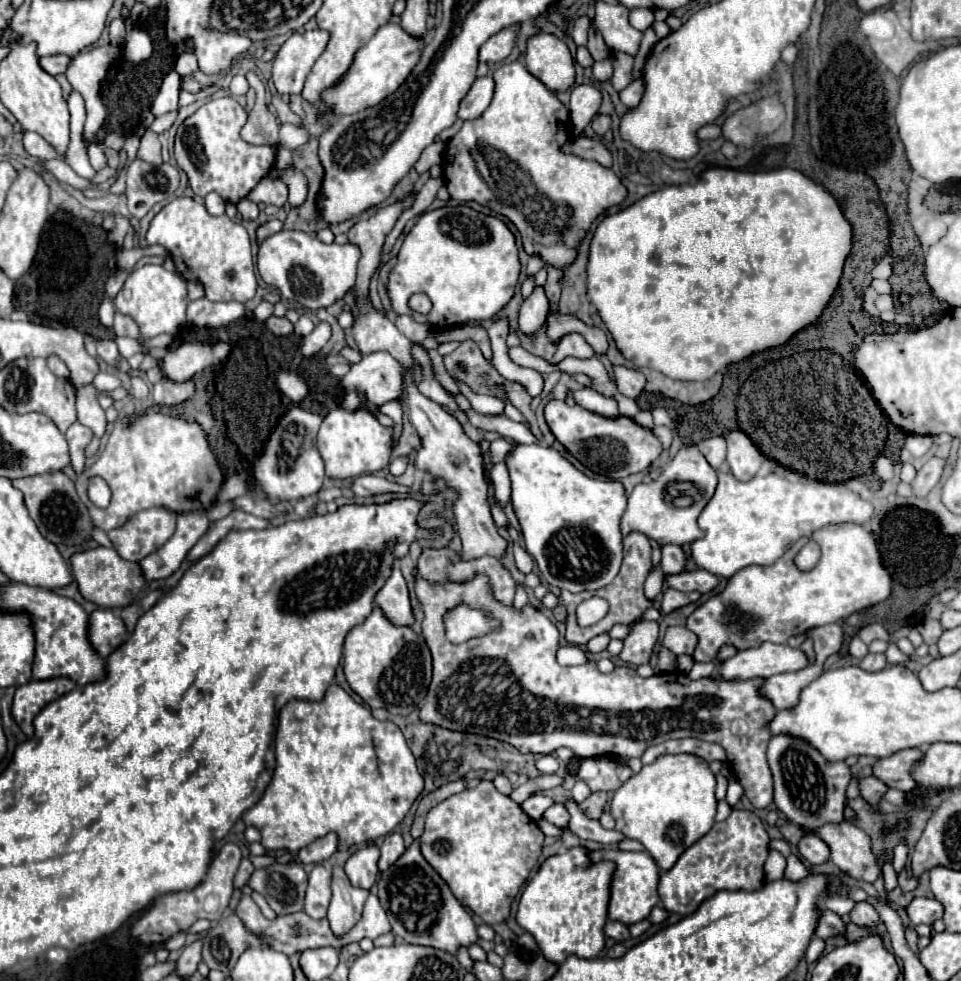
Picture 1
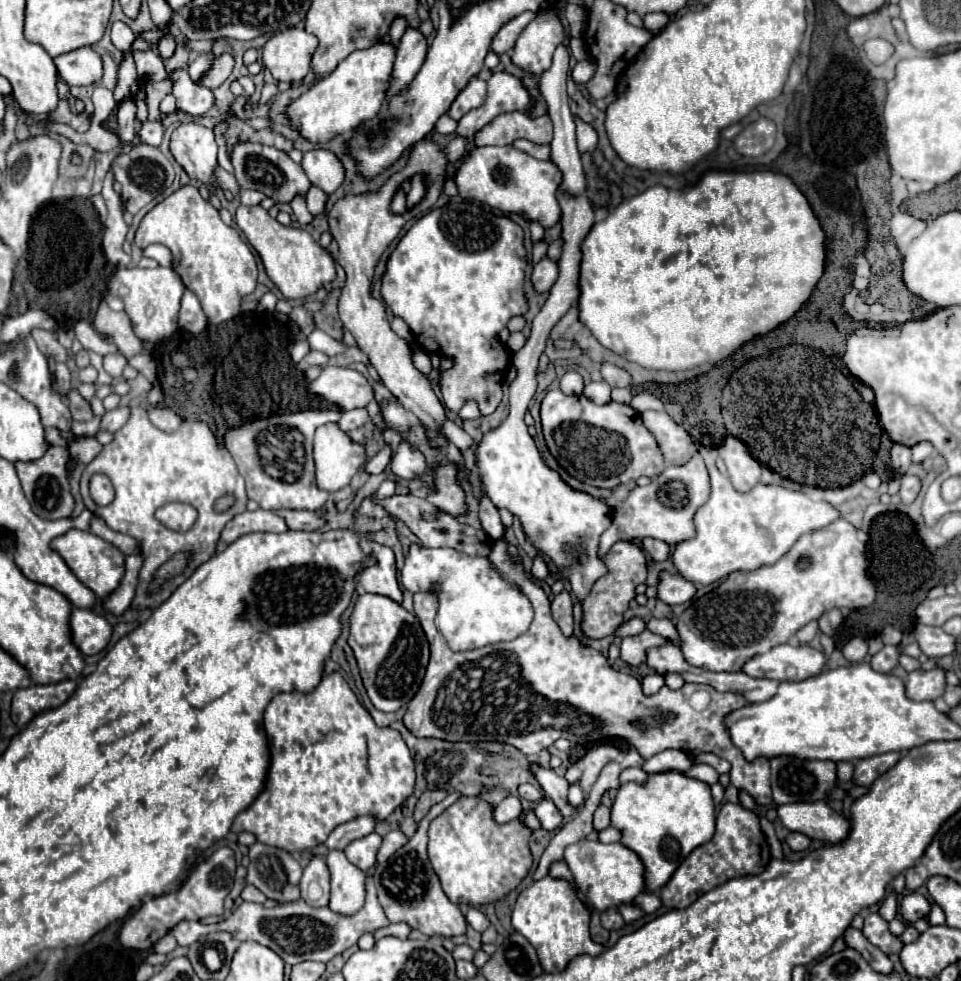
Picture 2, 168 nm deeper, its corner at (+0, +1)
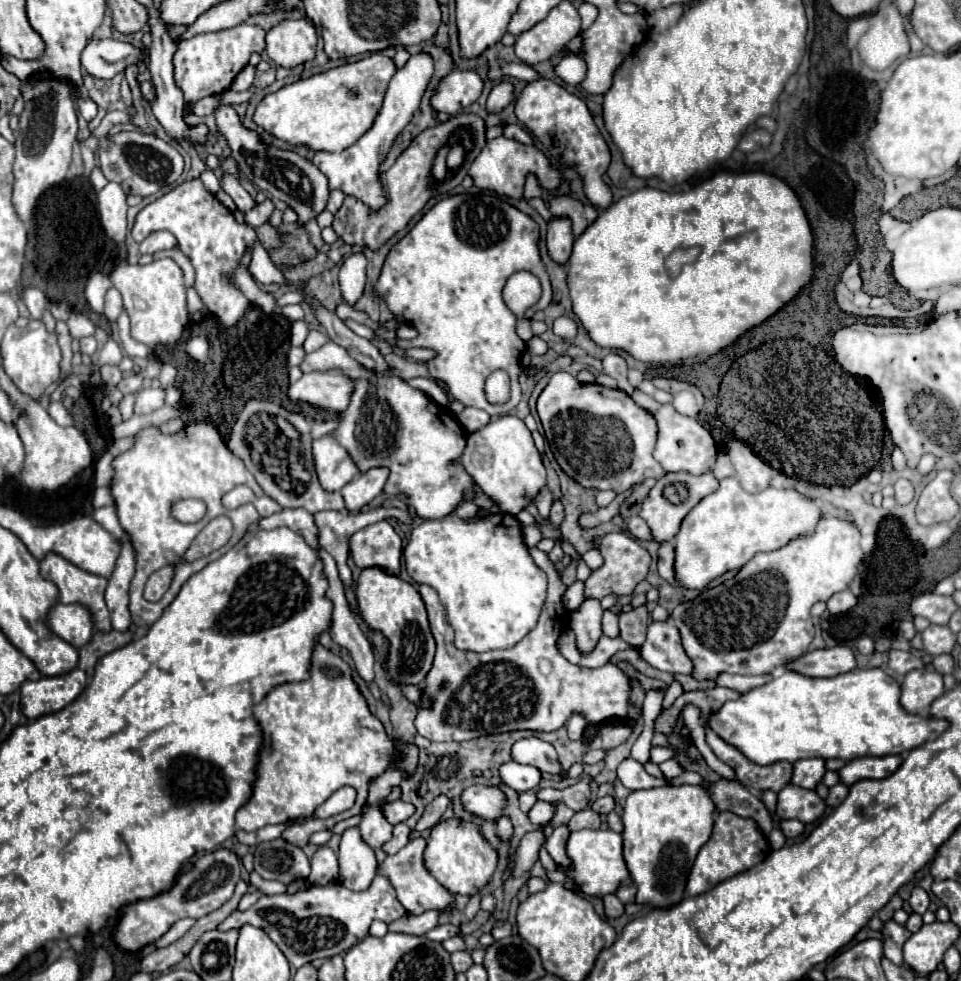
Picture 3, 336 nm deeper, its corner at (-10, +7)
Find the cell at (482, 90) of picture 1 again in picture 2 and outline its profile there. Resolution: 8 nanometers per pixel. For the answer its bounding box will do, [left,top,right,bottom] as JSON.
[449,78,485,120]

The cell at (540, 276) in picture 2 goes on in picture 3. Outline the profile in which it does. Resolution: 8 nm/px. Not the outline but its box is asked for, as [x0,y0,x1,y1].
[547,220,573,264]

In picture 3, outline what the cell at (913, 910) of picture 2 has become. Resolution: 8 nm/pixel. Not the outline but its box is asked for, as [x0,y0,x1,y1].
[909,886,929,914]

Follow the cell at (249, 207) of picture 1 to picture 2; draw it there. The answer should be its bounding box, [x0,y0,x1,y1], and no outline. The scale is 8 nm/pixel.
[235,206,335,300]

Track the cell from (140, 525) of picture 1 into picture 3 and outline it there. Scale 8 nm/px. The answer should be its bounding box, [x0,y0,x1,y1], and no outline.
[93,506,129,542]

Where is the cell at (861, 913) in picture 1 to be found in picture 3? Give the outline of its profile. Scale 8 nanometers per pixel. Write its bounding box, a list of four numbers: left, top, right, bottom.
[881,920,911,964]

